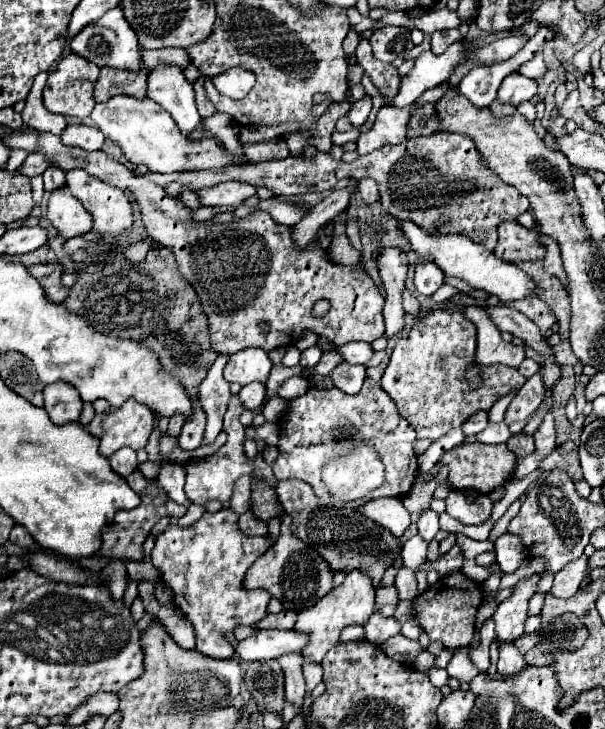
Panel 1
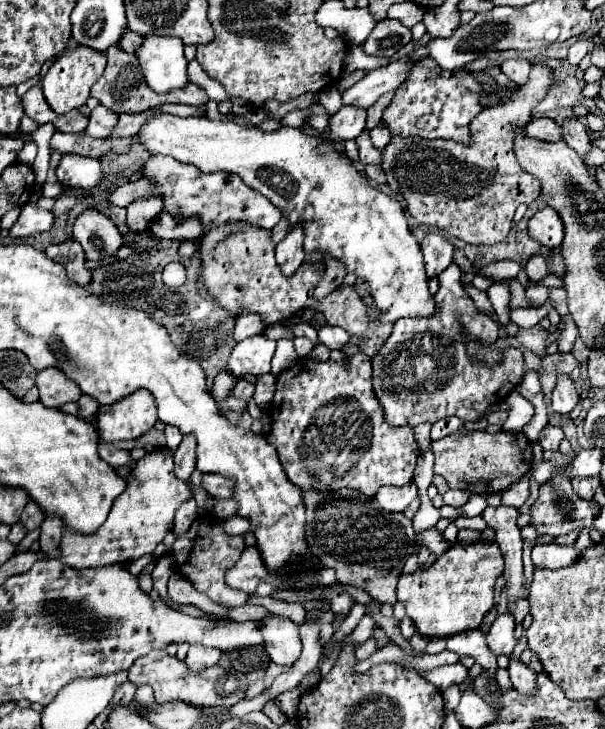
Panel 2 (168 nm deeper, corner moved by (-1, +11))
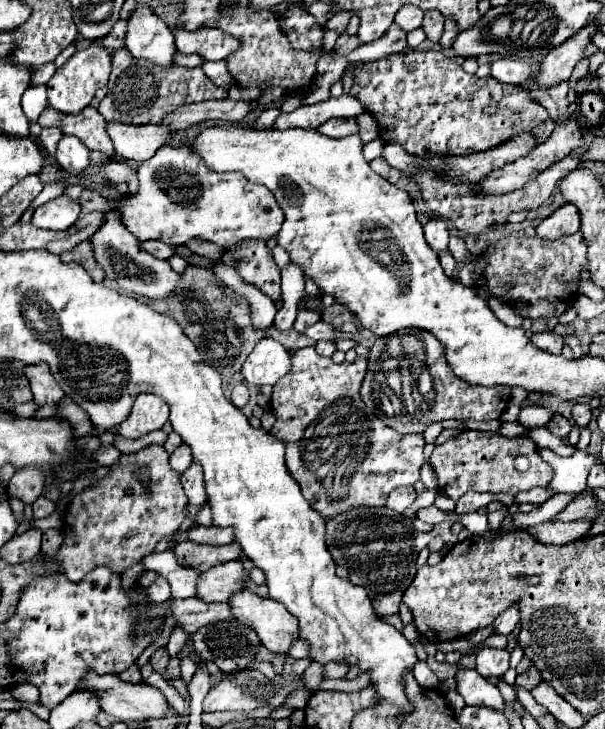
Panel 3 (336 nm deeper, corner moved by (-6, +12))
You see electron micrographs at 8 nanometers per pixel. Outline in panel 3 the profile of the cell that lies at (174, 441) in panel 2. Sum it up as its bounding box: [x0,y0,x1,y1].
[170,444,192,472]

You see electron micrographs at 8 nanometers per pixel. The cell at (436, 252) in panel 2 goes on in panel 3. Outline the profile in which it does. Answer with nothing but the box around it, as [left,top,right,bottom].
[424,220,448,254]

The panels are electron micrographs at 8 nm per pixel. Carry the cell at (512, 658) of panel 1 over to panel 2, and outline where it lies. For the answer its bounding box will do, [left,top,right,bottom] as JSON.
[509,659,537,693]

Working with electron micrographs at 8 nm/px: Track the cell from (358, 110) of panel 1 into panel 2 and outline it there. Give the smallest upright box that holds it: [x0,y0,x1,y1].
[317,107,367,141]

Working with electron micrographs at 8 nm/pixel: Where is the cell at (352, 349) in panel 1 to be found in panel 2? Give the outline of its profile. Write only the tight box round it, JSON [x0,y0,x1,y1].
[317,325,349,349]

